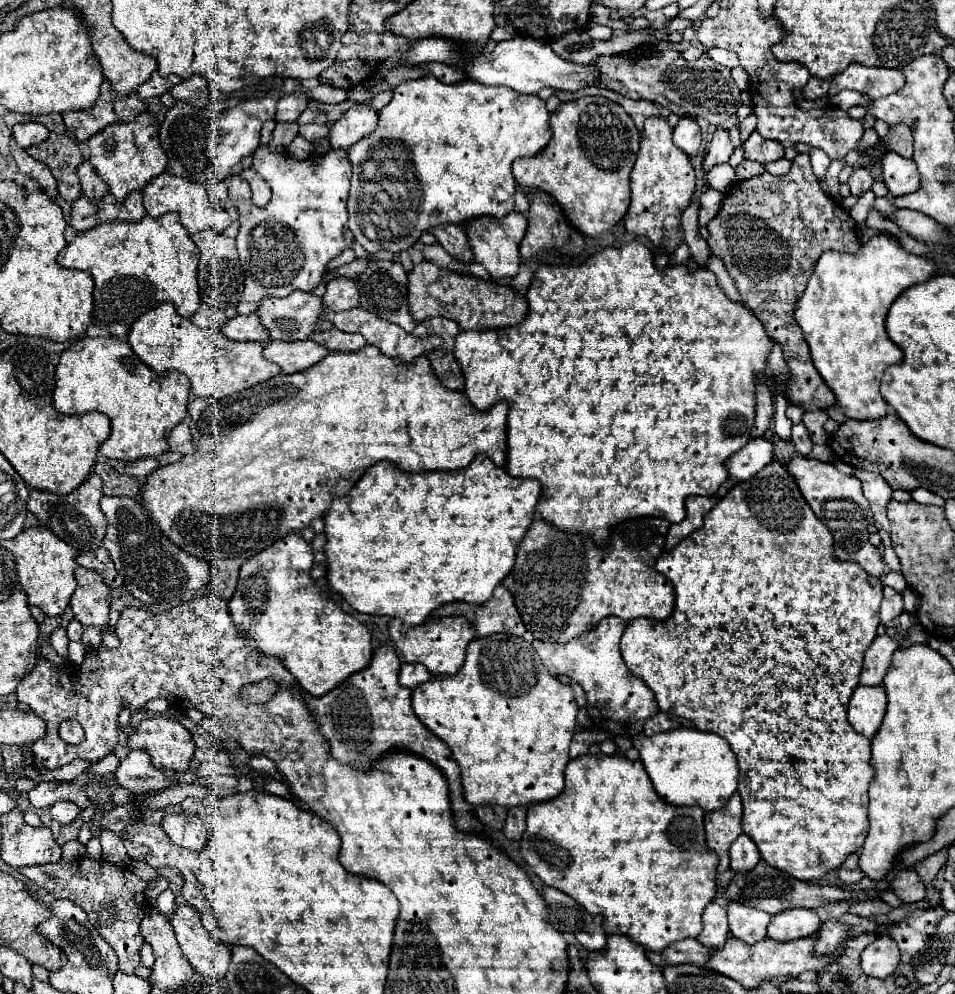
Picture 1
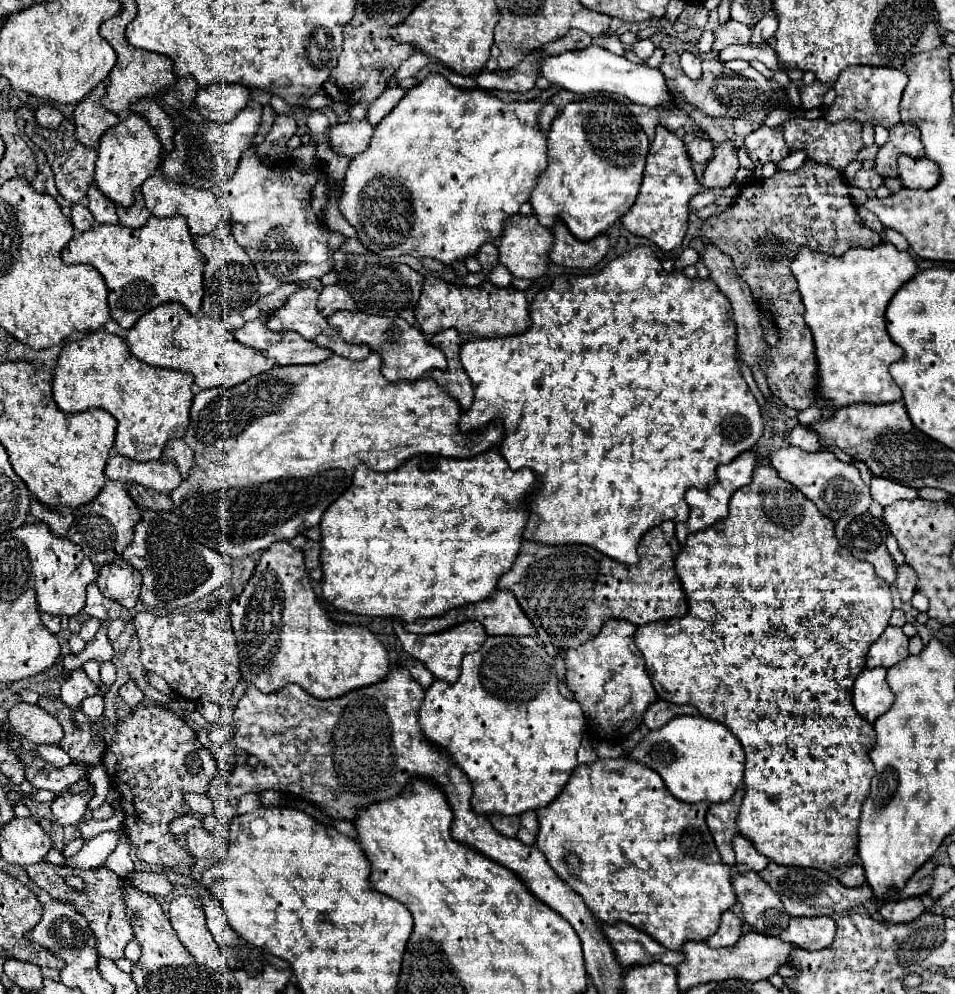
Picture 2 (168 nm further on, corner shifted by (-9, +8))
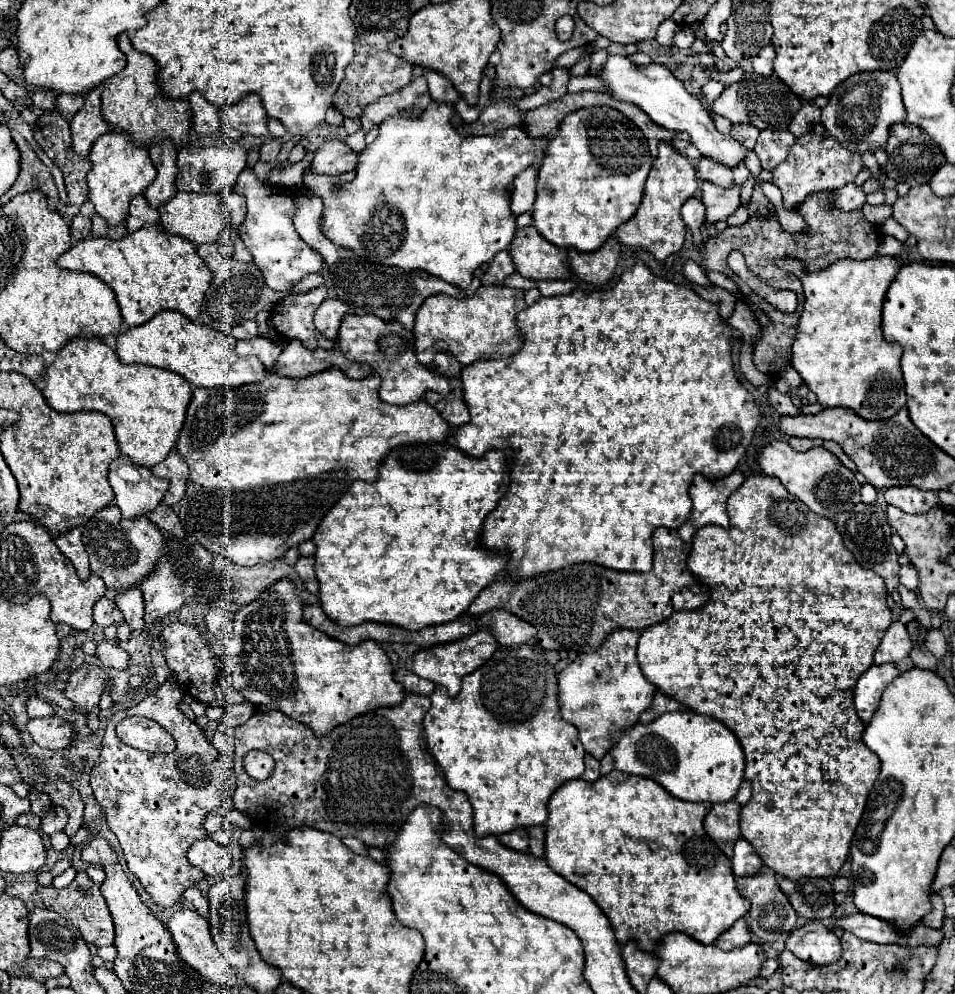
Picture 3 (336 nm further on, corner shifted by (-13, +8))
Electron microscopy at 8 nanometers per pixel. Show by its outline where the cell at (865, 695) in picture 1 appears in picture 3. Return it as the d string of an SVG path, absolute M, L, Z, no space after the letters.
M873 664L865 674L861 674L855 686L855 708L857 708L857 716L863 722L869 722L873 718L883 690L899 674L901 672L897 664L881 664L881 666Z

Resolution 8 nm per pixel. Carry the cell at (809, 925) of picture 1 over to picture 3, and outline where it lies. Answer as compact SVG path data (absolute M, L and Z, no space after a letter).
M807 922L805 926L797 928L789 936L785 948L791 950L803 962L819 966L833 964L841 956L839 938L821 922Z

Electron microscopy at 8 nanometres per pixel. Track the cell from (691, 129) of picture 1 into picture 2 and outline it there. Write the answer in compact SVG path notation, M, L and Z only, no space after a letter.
M693 134L693 140L687 144L687 152L695 162L709 162L713 156L713 142L701 138L701 134Z

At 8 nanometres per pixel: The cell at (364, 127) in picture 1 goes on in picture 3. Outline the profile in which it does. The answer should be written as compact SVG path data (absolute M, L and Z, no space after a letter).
M327 140L317 152L311 164L311 172L325 174L325 176L339 176L357 166L359 156L353 154L345 142L341 140Z

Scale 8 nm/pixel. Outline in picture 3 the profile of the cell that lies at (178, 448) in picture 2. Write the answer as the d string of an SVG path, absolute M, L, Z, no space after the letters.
M171 452L161 464L153 466L151 472L157 476L157 478L167 478L171 482L169 486L169 492L165 494L163 498L163 504L167 506L177 506L179 500L183 498L185 494L185 488L187 488L187 478L189 478L189 468L185 464L185 460L177 454L177 452Z

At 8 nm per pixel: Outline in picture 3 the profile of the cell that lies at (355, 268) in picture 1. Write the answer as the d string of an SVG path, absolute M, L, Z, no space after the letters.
M201 244L197 248L197 254L207 264L207 268L213 272L213 282L201 306L201 322L227 336L231 336L231 330L243 320L255 318L257 312L261 310L271 310L281 299L291 295L291 289L285 292L269 290L255 264L243 264L243 262L237 262L235 258L227 260L219 254L215 244Z

